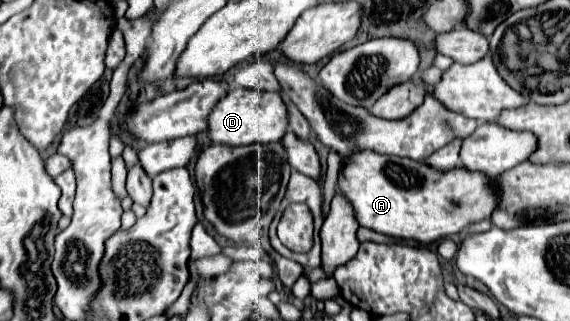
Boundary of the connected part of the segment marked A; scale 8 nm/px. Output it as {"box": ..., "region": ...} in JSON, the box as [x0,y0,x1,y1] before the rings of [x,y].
{"box":[338,150,498,244],"region":[[[372,150],[354,152],[344,160],[338,176],[338,192],[354,208],[360,226],[418,244],[432,244],[450,234],[458,234],[468,224],[488,218],[494,206],[498,206],[490,178],[484,174],[468,174],[462,168],[436,172],[422,162],[384,156]]]}

